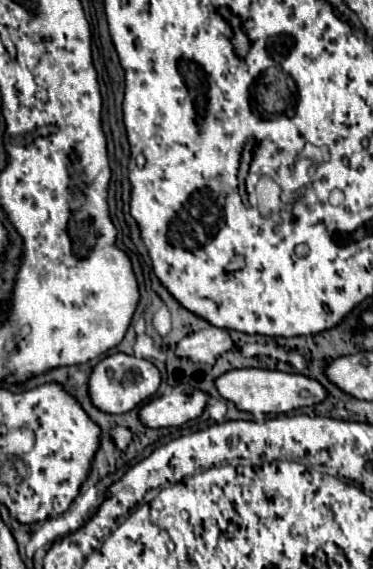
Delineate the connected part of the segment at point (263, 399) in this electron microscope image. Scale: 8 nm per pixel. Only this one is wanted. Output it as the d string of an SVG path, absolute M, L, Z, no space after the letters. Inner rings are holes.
M235 369L227 371L215 379L215 387L219 395L231 403L239 411L247 411L253 415L259 413L287 413L291 409L299 409L305 405L317 405L325 399L327 391L315 379L307 379L303 375L283 373L283 371L267 371L267 369Z

